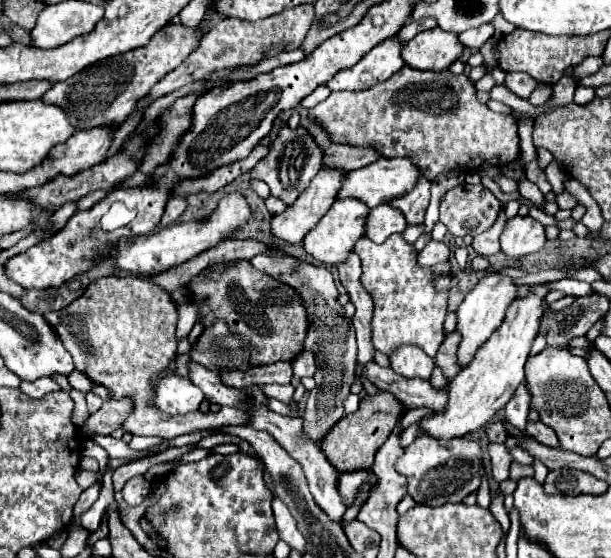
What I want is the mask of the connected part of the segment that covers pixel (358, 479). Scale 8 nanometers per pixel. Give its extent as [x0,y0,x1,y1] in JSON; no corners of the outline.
[338,469,376,507]

